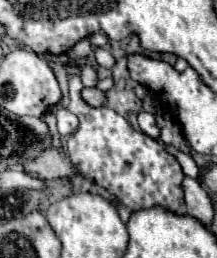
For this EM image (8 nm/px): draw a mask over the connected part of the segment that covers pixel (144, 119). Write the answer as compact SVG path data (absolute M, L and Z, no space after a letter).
M140 112L140 114L138 114L138 124L140 124L140 130L146 132L150 138L160 140L160 126L156 124L154 114L150 114L150 112Z

